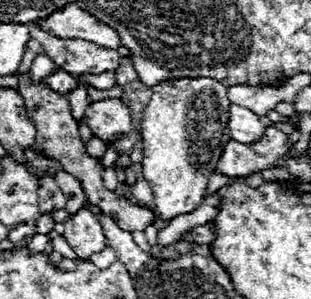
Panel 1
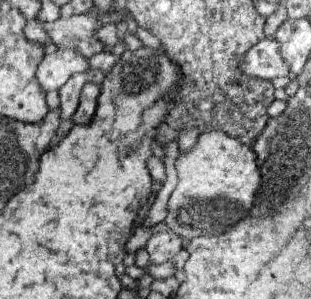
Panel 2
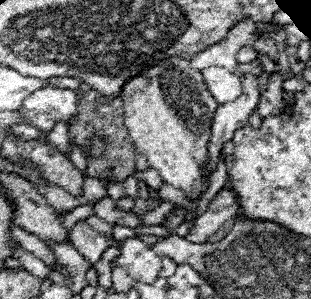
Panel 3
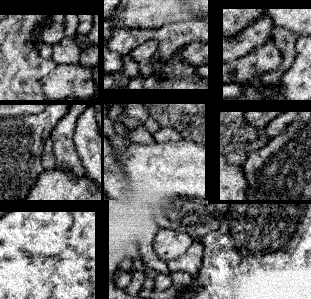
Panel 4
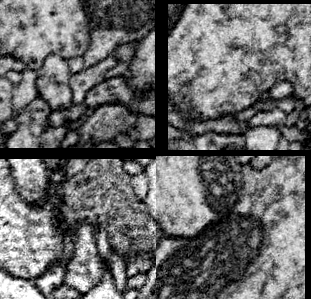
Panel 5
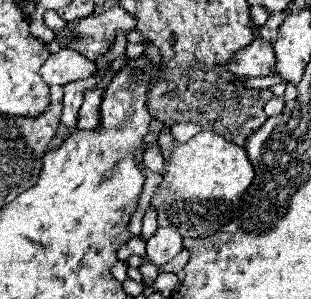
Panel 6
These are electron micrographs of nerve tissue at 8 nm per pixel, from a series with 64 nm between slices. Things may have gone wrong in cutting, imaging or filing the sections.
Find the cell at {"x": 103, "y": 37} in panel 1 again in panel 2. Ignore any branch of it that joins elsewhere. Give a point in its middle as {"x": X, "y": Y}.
{"x": 297, "y": 37}

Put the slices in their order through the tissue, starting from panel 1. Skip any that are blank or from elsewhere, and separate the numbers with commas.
1, 3, 4, 5, 6, 2

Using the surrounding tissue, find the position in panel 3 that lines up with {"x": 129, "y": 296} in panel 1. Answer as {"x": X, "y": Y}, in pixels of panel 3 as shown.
{"x": 206, "y": 289}

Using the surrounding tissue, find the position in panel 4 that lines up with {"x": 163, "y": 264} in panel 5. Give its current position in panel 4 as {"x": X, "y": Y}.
{"x": 278, "y": 152}

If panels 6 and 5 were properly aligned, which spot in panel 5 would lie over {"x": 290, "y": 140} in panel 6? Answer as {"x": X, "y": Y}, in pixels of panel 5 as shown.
{"x": 168, "y": 289}

